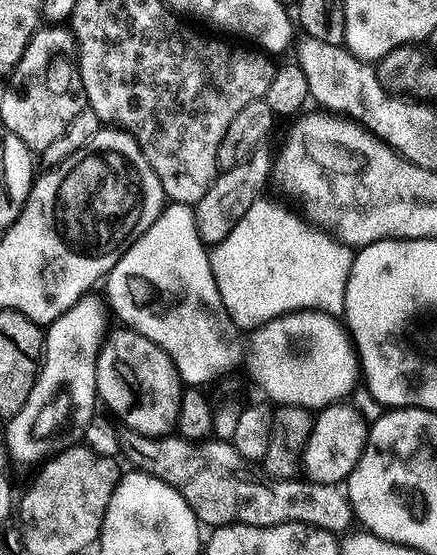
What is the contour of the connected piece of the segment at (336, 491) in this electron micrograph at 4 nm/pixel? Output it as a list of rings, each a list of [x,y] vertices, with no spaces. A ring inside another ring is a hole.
[[[123,428],[119,432],[119,446],[122,455],[124,457],[127,455],[127,460],[131,463],[130,467],[173,486],[173,490],[177,490],[177,494],[185,498],[185,502],[193,510],[200,525],[211,524],[210,527],[216,529],[226,524],[248,524],[249,526],[277,526],[285,523],[311,524],[315,528],[324,528],[327,532],[336,534],[346,533],[352,527],[351,501],[347,499],[347,493],[340,485],[317,484],[310,478],[272,480],[252,461],[245,459],[235,449],[234,444],[226,439],[223,439],[224,441],[215,439],[210,439],[208,442],[196,442],[185,440],[178,434],[156,438],[135,432],[131,428]]]

